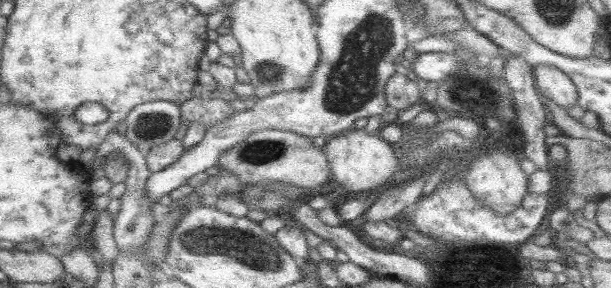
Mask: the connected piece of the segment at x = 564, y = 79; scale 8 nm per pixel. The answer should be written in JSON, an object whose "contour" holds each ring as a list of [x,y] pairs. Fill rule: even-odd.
{"contour":[[[538,65],[532,68],[532,74],[535,89],[548,101],[559,105],[565,111],[577,104],[578,93],[572,81],[564,73],[550,65]]]}

